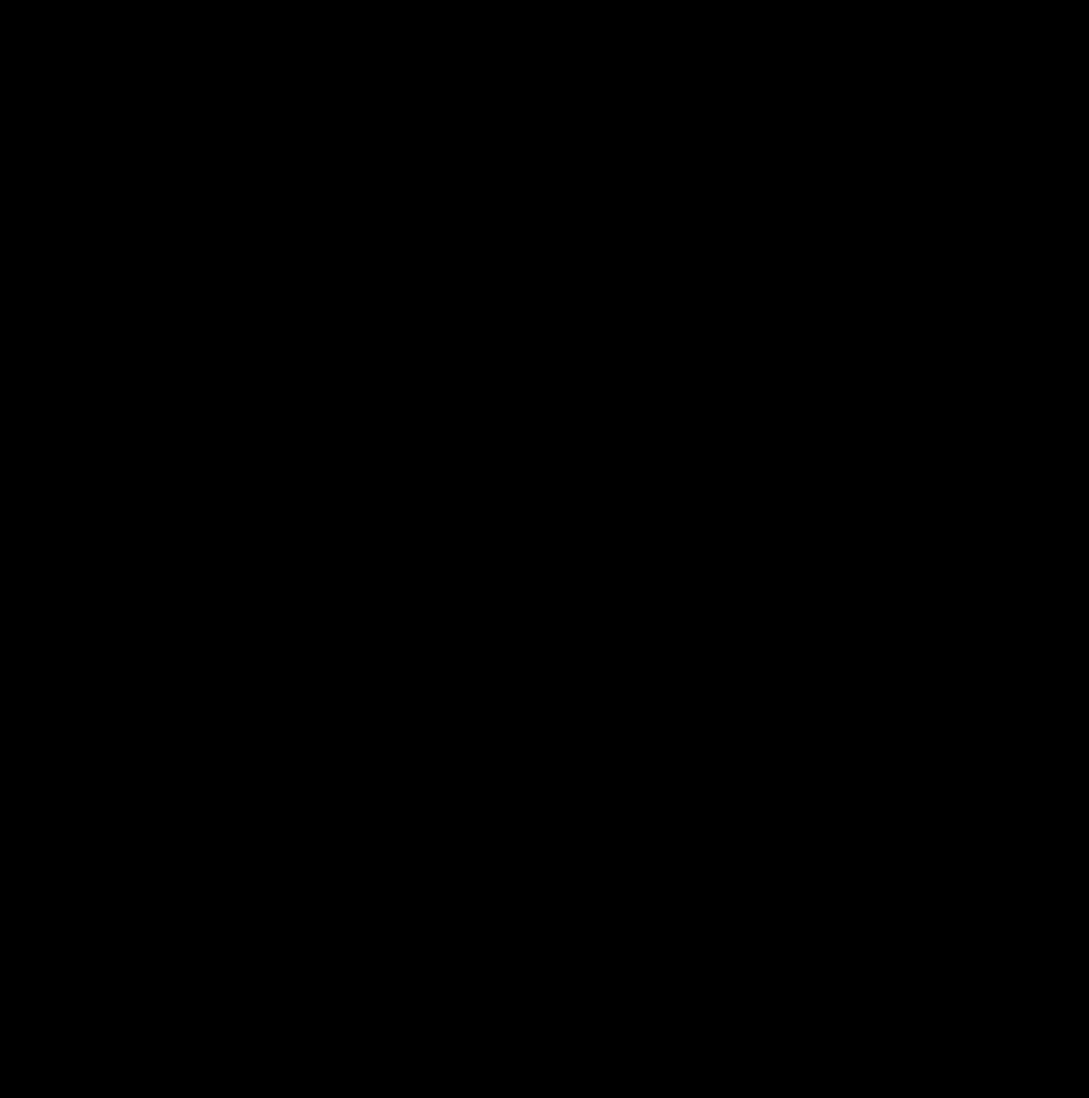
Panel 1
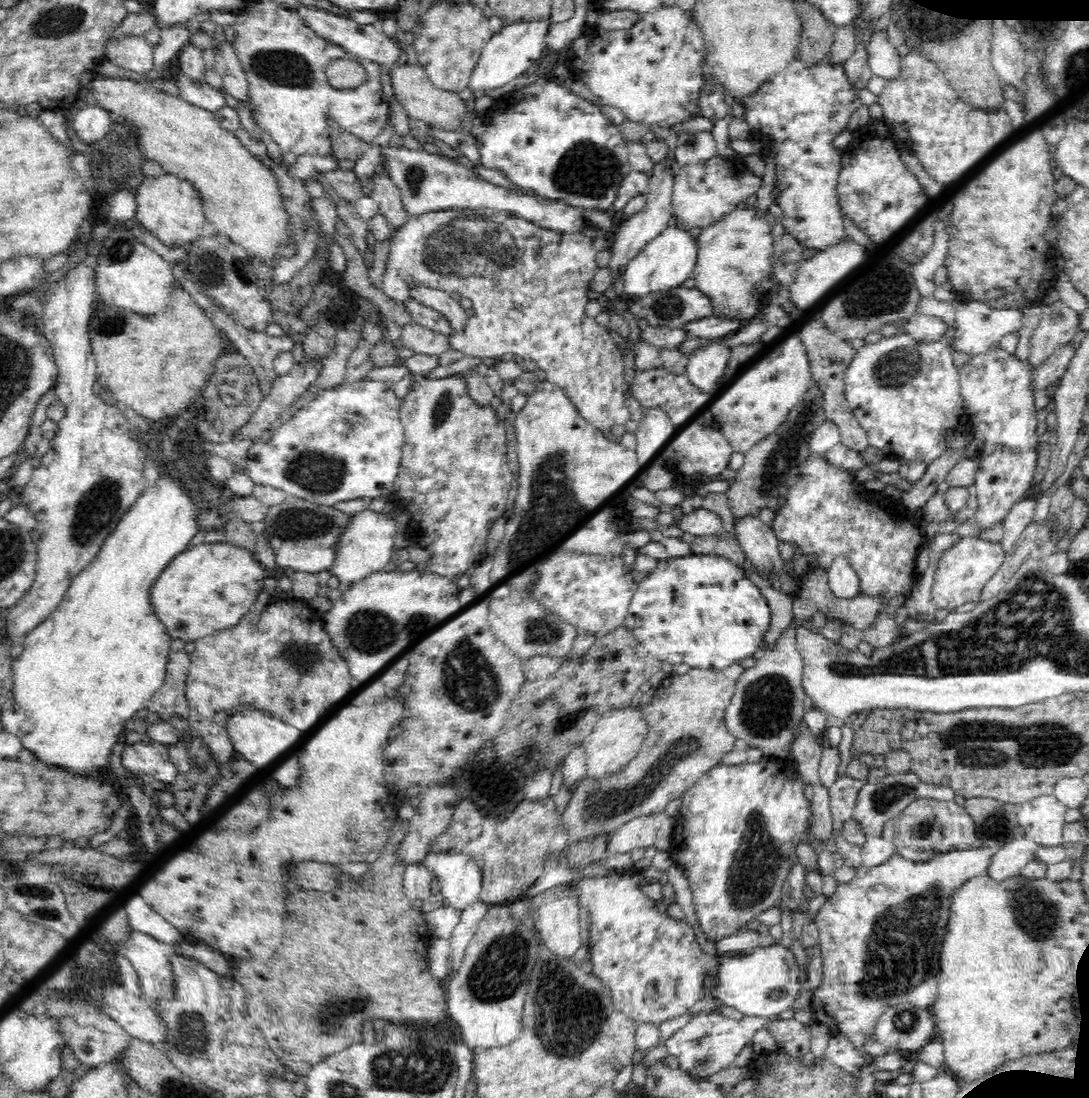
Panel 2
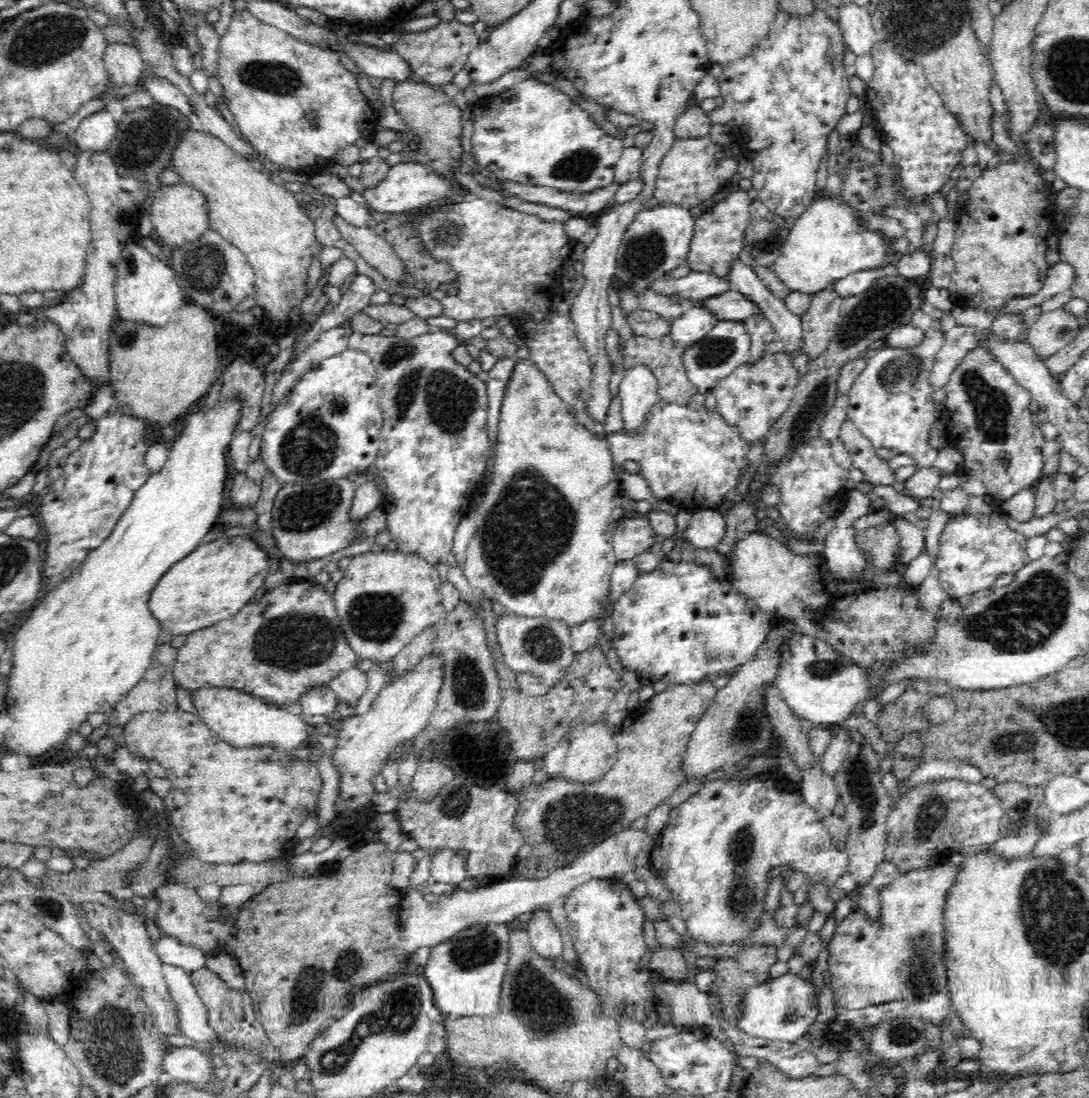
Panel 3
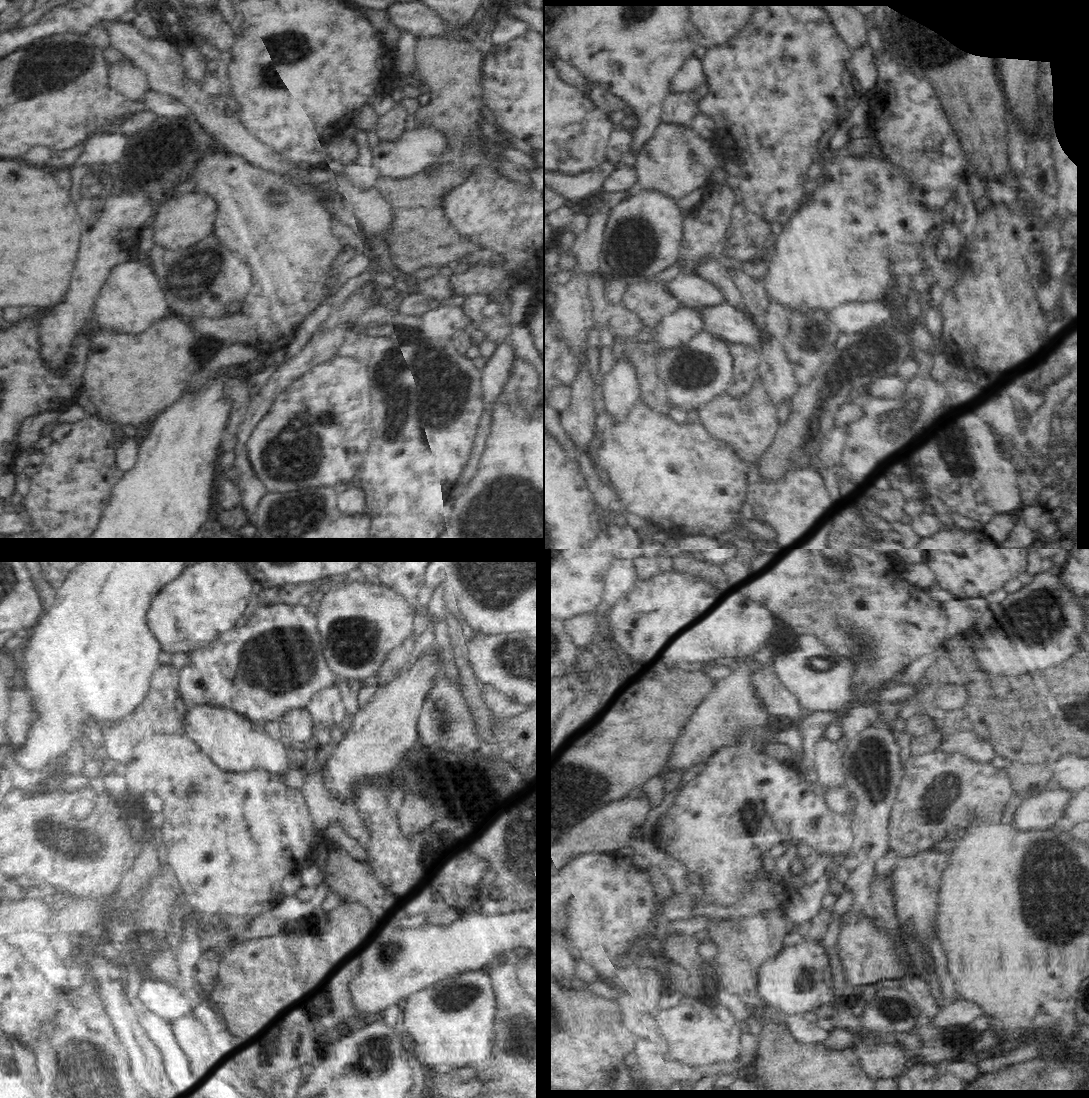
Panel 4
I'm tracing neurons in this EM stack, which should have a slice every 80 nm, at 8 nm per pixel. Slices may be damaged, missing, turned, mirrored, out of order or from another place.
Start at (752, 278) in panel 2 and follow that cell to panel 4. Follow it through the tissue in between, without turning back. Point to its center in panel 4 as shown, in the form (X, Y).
(704, 232)

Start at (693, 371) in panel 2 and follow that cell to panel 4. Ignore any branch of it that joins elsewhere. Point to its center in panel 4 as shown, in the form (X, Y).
(674, 331)

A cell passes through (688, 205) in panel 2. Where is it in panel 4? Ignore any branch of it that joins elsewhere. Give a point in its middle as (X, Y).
(678, 160)

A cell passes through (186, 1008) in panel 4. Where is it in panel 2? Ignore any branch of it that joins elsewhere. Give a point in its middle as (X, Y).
(143, 919)

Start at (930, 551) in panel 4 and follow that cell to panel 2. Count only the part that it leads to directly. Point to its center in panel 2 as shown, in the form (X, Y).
(962, 573)

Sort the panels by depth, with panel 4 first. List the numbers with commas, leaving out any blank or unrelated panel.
4, 3, 2

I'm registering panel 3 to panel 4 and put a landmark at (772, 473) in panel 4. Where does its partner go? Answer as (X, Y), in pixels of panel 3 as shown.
(783, 439)

